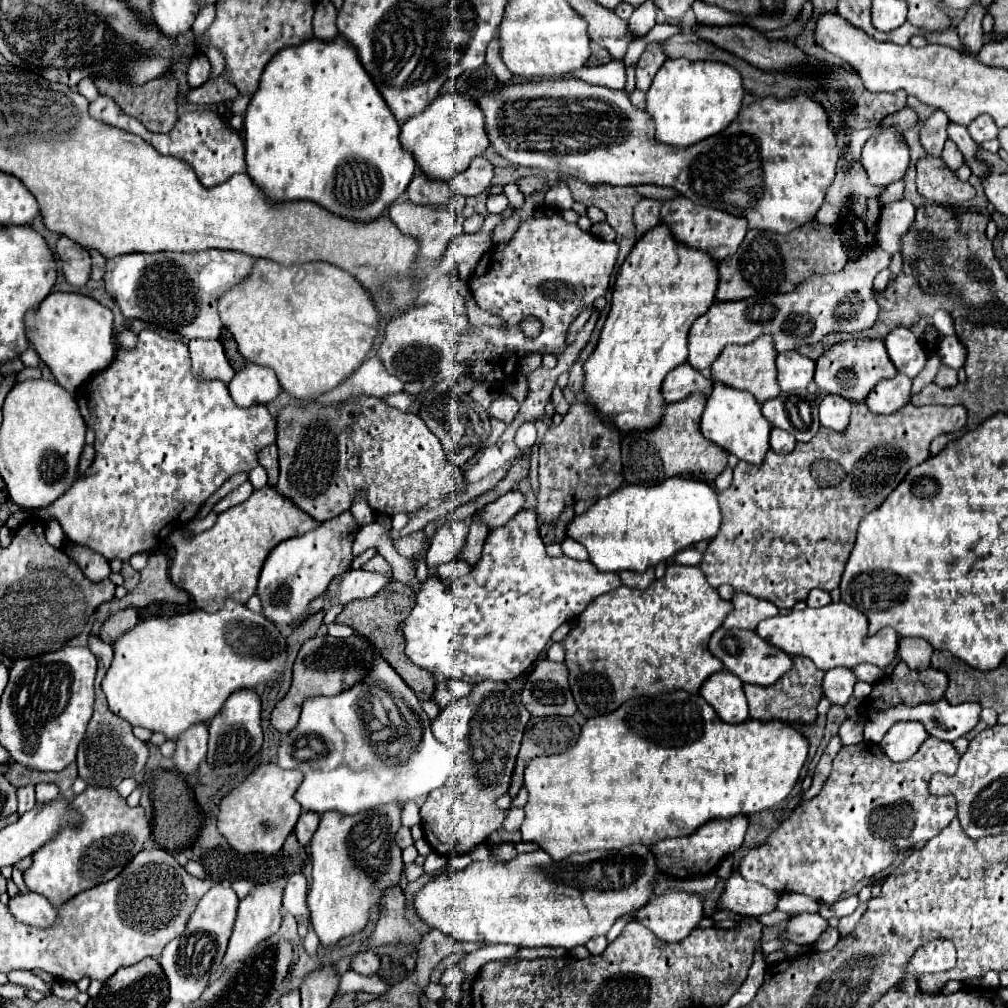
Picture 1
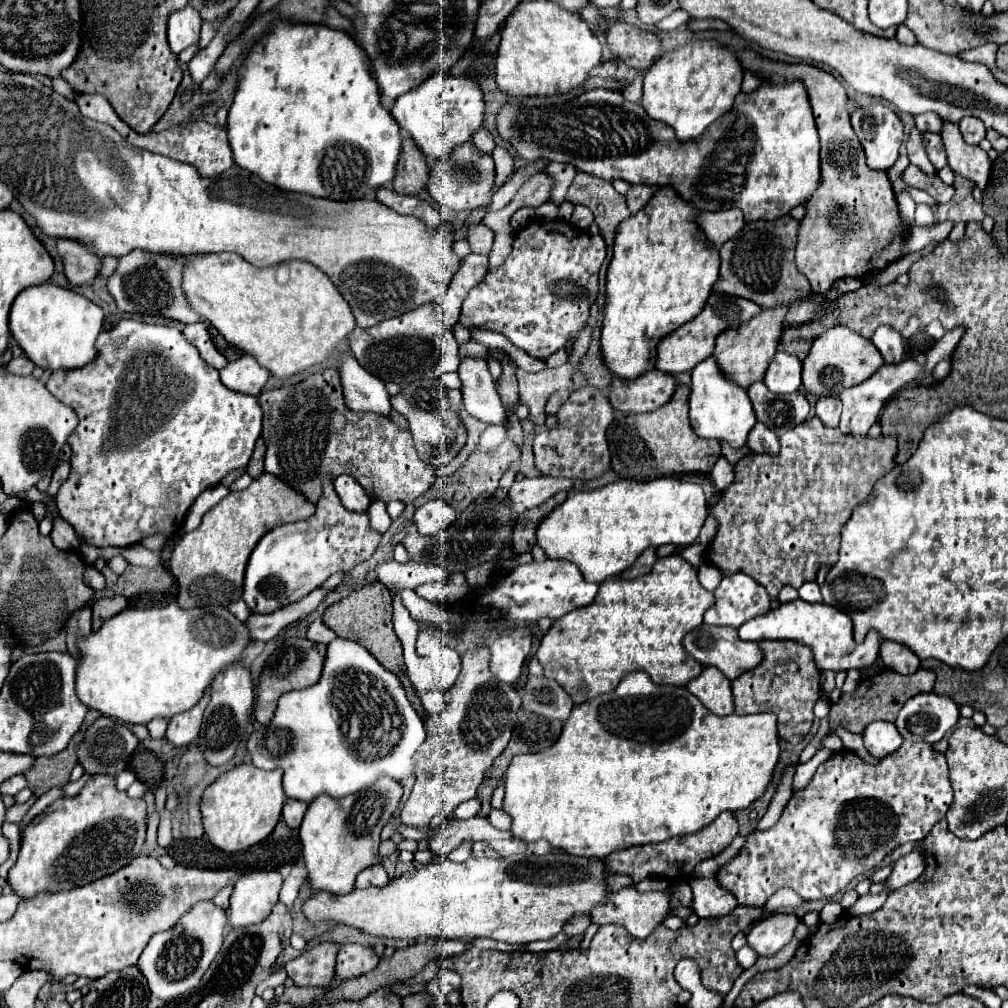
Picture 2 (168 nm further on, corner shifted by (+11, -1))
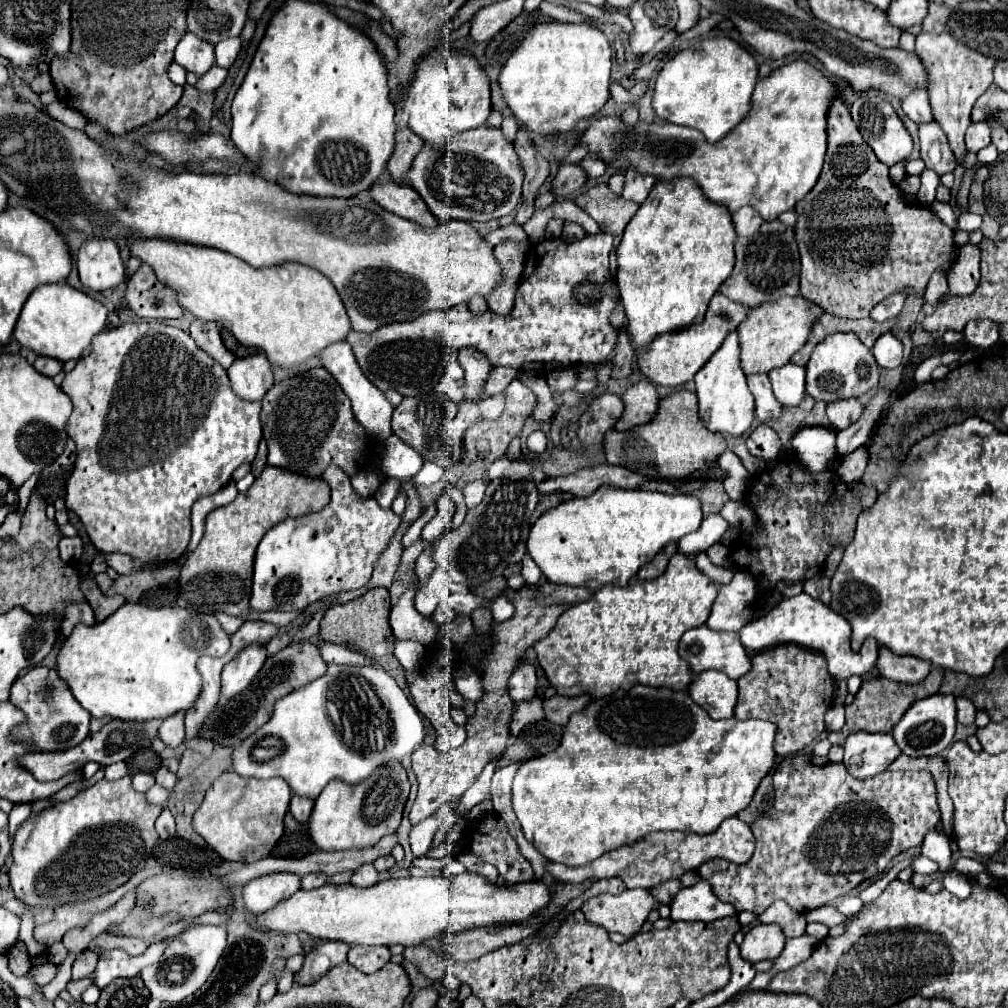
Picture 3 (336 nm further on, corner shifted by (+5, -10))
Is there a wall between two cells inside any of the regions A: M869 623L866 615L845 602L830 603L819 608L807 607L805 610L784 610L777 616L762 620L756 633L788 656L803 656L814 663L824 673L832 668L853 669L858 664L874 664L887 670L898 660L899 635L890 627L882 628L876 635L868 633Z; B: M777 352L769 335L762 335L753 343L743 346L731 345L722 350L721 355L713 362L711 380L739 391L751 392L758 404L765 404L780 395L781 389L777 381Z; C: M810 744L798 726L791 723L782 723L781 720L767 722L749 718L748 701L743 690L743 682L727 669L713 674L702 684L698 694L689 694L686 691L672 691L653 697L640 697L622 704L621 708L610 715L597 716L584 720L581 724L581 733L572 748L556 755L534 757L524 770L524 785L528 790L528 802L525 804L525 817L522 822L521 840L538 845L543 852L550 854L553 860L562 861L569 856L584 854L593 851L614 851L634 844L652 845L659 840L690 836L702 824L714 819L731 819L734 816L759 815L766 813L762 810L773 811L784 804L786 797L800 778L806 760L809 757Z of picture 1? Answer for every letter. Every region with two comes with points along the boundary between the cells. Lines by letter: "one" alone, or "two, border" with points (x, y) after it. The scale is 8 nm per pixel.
A: one
B: one
C: two, border (699, 692), (699, 695), (723, 721), (740, 723), (748, 718)

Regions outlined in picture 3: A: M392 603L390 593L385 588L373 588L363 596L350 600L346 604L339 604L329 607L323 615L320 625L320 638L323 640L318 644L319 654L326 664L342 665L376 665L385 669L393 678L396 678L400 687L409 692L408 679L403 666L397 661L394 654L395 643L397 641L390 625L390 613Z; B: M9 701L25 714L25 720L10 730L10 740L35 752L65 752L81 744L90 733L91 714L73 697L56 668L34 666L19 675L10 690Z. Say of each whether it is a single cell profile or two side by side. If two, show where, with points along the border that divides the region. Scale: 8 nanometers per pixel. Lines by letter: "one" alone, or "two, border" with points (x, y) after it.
A: two, border (323, 641), (332, 641), (346, 645), (350, 649), (366, 655), (374, 664)
B: one

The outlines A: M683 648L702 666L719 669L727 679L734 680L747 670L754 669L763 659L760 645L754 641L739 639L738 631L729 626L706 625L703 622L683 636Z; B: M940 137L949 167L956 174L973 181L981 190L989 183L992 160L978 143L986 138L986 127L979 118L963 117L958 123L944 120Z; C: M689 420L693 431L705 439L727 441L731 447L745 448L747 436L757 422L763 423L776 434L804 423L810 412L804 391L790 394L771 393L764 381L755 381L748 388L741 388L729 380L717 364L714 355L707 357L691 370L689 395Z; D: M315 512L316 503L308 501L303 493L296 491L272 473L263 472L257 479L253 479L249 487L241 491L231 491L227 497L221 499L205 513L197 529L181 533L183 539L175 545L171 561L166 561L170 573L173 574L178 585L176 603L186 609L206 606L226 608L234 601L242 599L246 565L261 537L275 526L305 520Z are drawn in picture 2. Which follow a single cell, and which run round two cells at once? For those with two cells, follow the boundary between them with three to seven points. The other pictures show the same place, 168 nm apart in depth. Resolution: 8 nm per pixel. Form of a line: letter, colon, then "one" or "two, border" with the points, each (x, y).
A: one
B: two, border (958, 123), (960, 135), (967, 142), (977, 145)
C: two, border (747, 388), (746, 390), (757, 421)
D: one

